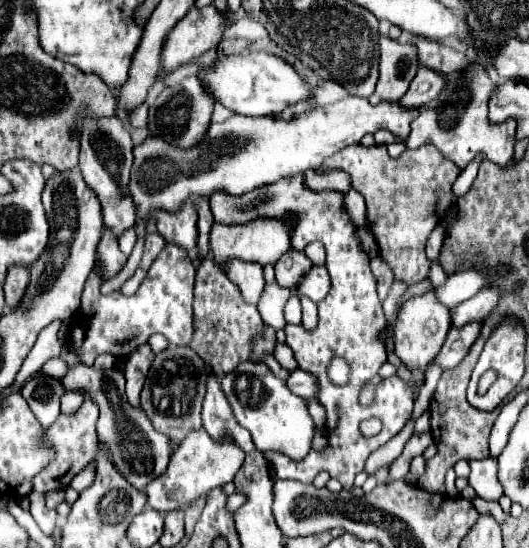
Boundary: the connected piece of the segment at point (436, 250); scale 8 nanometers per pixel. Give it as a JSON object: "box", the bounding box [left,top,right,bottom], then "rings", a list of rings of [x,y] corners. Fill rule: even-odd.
{"box":[427,226,445,262],"rings":[[[437,226],[437,228],[431,232],[429,240],[427,240],[427,258],[429,258],[431,262],[437,262],[439,254],[441,254],[441,248],[443,248],[443,240],[445,240],[445,230],[443,230],[441,226]]]}

